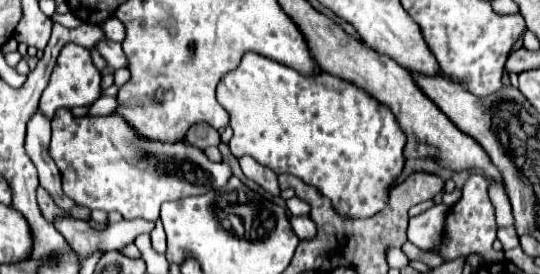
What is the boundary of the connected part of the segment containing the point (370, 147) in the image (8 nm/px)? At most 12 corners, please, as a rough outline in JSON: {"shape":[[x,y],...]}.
{"shape":[[249,51],[221,79],[229,147],[329,197],[387,205],[407,137],[329,75]]}

